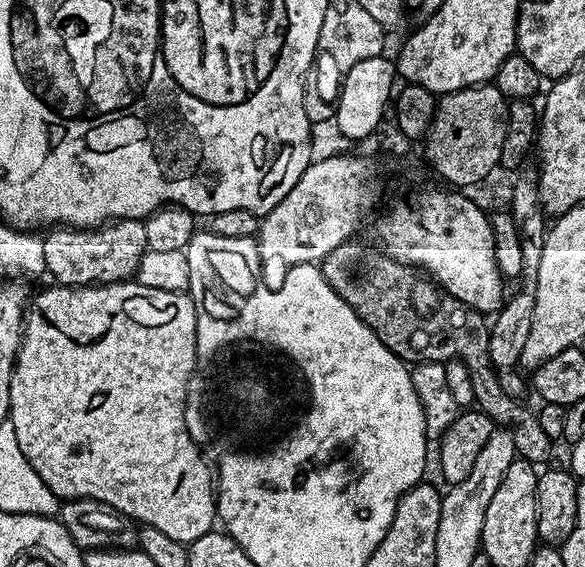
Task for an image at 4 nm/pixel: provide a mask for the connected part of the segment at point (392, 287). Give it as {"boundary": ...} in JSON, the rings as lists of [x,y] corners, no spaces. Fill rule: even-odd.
{"boundary":[[[349,241],[338,245],[338,249],[331,251],[322,260],[322,270],[330,289],[334,289],[334,293],[338,293],[338,297],[342,297],[342,301],[346,301],[346,305],[350,305],[354,313],[358,313],[360,320],[375,333],[378,341],[382,341],[382,345],[386,345],[386,349],[390,349],[405,363],[443,365],[449,359],[463,361],[468,366],[472,382],[472,399],[478,410],[486,413],[486,417],[490,417],[495,426],[510,431],[519,458],[533,465],[542,465],[540,463],[549,457],[554,447],[553,442],[543,432],[539,416],[524,407],[523,402],[517,401],[504,392],[502,385],[499,384],[499,374],[492,362],[487,359],[490,353],[489,320],[481,312],[470,309],[470,305],[458,301],[453,295],[447,295],[443,287],[433,283],[417,268],[407,267],[404,263],[394,261],[375,250],[367,251],[362,244],[356,242]]]}

